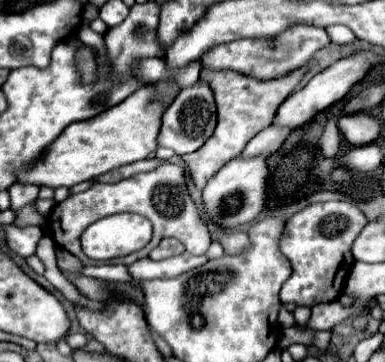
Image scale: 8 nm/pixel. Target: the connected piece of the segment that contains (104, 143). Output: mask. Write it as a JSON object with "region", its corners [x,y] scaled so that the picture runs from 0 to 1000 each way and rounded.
{"region":[[[371,238],[356,254],[345,254],[330,276],[294,293],[288,304],[236,331],[179,343],[164,359],[164,370],[112,420],[101,453],[49,475],[44,497],[96,514],[184,519],[205,503],[242,497],[309,459],[377,442],[408,414],[408,370],[413,370],[413,359],[392,359],[382,337],[408,337],[413,320],[413,354],[418,354],[418,320],[429,298],[434,293],[413,287],[413,276],[392,276],[392,238]]]}

